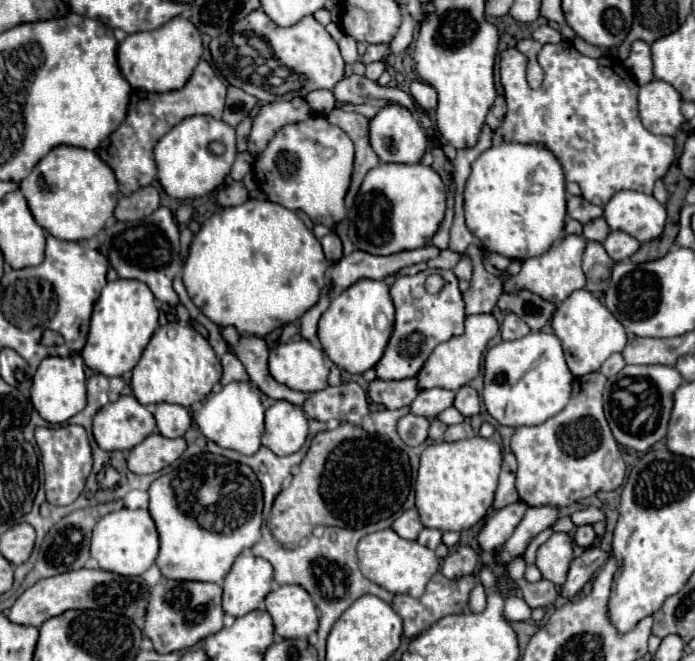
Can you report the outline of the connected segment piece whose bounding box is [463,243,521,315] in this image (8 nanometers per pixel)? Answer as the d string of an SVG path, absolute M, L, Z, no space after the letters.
M471 243L465 251L465 255L471 259L473 263L473 279L471 279L471 285L469 289L463 293L463 301L465 301L465 313L467 315L477 315L477 313L491 313L493 307L497 305L497 299L501 297L503 293L503 283L505 279L513 277L519 273L521 269L521 263L519 261L513 261L507 271L503 271L501 275L493 275L493 273L487 273L483 263L481 263L481 249L479 245Z

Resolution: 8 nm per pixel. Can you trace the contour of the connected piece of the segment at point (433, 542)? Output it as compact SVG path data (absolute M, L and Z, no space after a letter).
M423 529L417 537L417 541L429 549L435 549L441 543L441 531L439 529Z

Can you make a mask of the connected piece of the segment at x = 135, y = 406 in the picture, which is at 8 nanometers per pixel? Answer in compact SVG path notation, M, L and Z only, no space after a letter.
M133 395L101 407L93 419L93 437L103 451L127 451L155 431L155 419Z

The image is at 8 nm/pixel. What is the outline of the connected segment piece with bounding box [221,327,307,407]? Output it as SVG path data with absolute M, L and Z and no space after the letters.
M221 327L221 335L227 341L229 351L245 365L249 379L259 385L259 389L263 389L265 395L273 397L273 399L285 399L291 401L293 405L303 405L303 401L307 399L305 393L301 391L293 391L285 385L279 385L269 369L267 369L267 357L269 357L269 347L267 341L263 337L255 337L255 335L241 335L235 327Z

